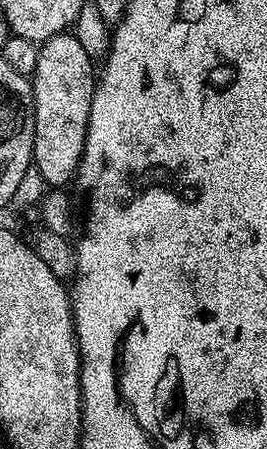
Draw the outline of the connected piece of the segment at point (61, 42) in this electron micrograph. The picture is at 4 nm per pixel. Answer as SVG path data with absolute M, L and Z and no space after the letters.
M74 33L54 35L39 47L37 67L30 81L35 118L33 166L39 170L48 188L66 188L67 182L76 178L85 149L89 105L97 82L96 64Z

